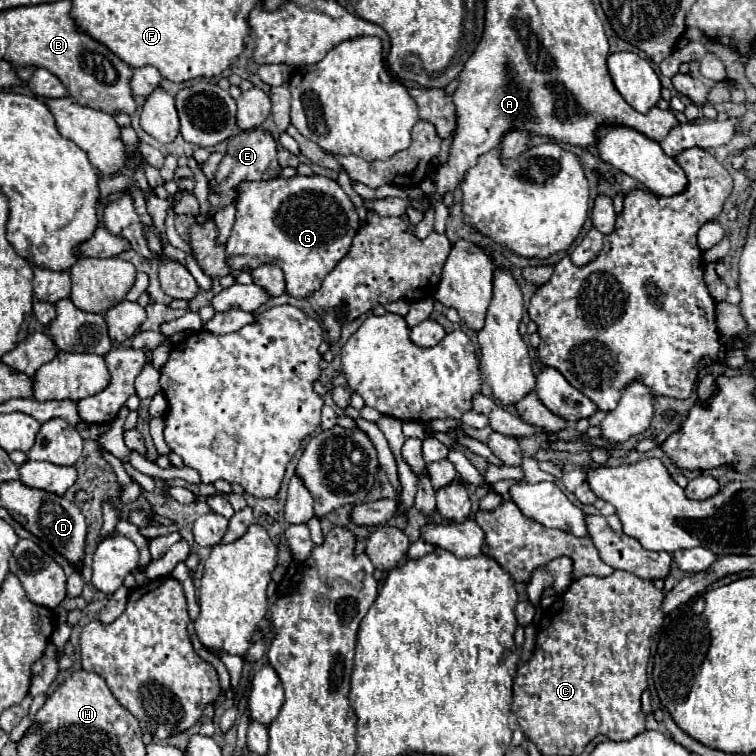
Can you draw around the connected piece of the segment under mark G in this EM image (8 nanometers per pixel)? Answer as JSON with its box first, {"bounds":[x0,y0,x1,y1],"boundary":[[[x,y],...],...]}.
{"bounds":[226,176,360,298],"boundary":[[[292,176],[270,182],[242,182],[240,198],[236,202],[236,222],[226,242],[226,256],[232,270],[244,266],[256,268],[260,264],[274,264],[286,276],[286,292],[294,298],[306,298],[322,286],[326,274],[348,254],[352,238],[360,228],[356,208],[338,182],[326,176]]]}

